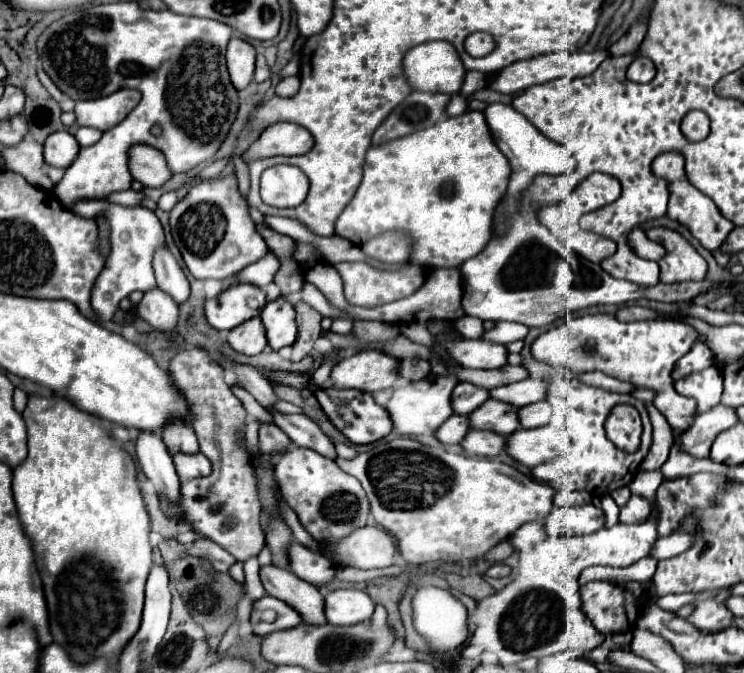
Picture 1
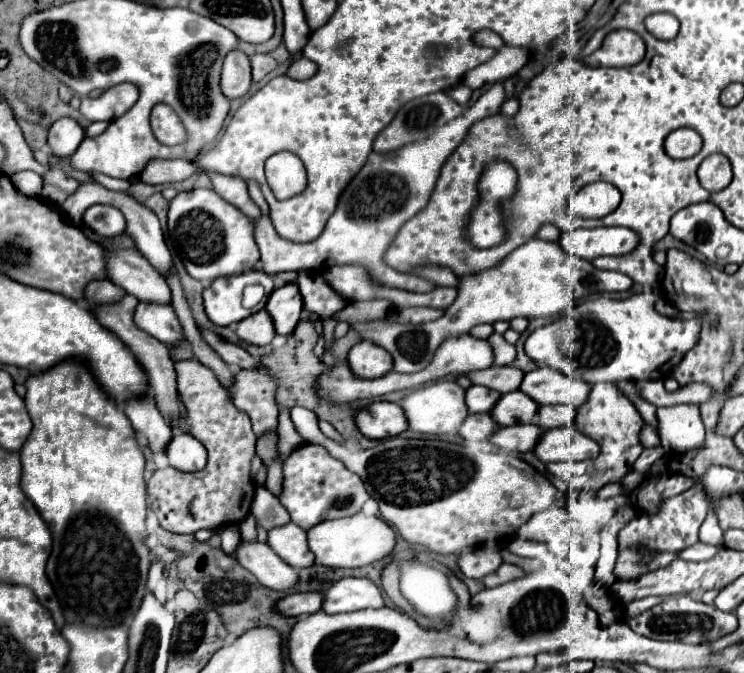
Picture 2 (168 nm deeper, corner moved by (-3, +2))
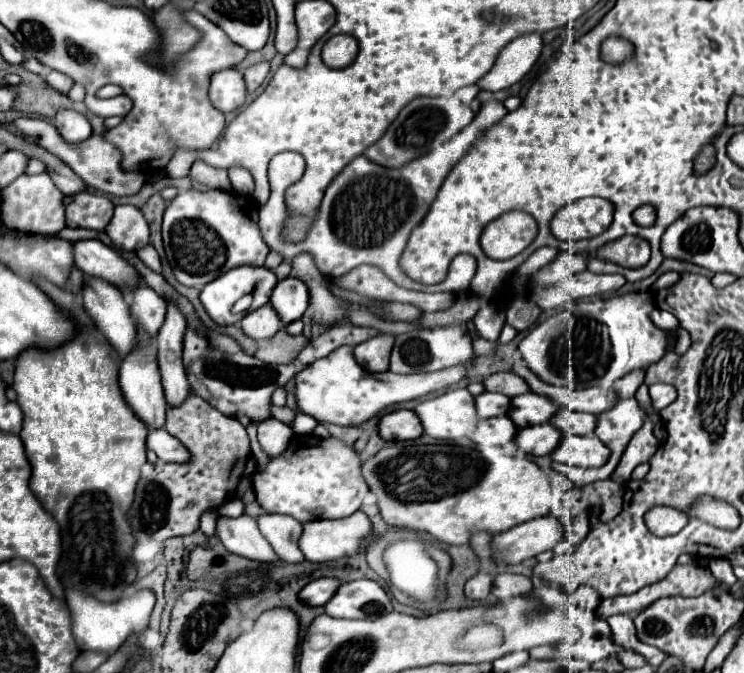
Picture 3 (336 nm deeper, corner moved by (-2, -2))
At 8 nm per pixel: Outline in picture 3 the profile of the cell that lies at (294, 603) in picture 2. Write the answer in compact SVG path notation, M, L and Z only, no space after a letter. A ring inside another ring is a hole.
M311 581L311 585L305 585L299 593L299 599L307 607L323 607L339 587L339 581Z

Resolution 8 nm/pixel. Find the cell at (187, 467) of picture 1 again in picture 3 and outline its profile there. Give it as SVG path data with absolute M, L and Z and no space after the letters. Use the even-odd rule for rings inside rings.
M165 429L151 431L147 437L147 449L155 451L155 455L165 463L189 463L191 453L183 449L183 443L179 443L175 437L171 437Z

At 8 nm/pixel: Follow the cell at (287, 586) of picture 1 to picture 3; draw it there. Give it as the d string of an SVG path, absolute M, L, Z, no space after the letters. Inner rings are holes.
M241 515L237 519L219 517L217 519L217 535L227 551L259 561L259 563L279 563L281 559L271 549L267 539L259 533L257 521L249 515Z

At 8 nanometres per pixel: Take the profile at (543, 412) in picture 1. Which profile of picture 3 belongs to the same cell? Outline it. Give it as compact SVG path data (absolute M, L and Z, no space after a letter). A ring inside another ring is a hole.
M559 409L549 423L557 427L563 435L591 435L595 429L595 415L579 413L571 409Z

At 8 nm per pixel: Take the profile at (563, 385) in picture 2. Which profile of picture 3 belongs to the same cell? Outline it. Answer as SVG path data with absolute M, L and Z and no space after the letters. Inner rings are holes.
M515 365L515 373L527 381L533 393L545 395L551 401L555 401L559 407L573 409L573 411L585 411L585 413L601 413L603 409L609 409L617 397L611 389L567 389L567 387L555 387L541 381L529 367Z

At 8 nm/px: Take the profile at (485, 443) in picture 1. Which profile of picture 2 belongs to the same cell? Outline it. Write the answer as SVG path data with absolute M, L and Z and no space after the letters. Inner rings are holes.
M534 423L528 425L514 425L514 427L500 427L490 441L494 445L498 445L500 449L504 449L506 453L516 451L516 453L526 453L532 451L536 447L536 443L542 437L542 429Z

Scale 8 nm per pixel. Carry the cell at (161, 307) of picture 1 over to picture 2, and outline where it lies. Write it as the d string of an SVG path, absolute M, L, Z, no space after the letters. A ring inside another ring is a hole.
M102 245L106 253L106 269L108 269L108 279L124 289L128 295L134 295L138 301L154 301L154 303L170 303L170 287L166 285L164 277L148 265L148 259L138 251L138 249L118 249L112 251L110 247Z

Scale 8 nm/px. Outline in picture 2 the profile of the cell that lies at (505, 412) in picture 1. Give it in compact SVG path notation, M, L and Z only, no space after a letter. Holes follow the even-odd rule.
M512 391L500 397L496 407L492 409L492 415L500 427L522 425L522 423L532 423L532 419L538 413L538 407L540 405L526 393Z

